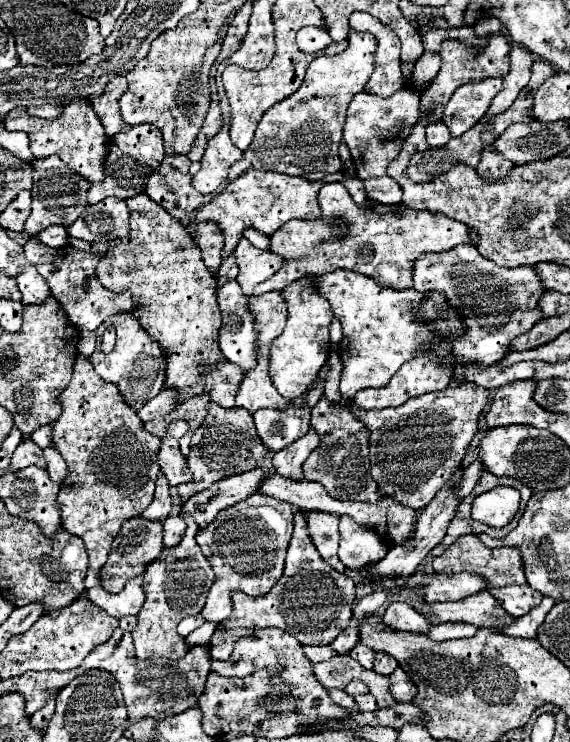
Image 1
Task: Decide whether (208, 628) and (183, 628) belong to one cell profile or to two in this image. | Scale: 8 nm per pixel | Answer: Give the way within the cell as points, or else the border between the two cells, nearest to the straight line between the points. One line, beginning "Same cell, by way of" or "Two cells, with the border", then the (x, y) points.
Two cells, with the border (185, 638), (188, 637), (188, 635), (192, 633), (192, 631), (198, 629), (200, 625), (203, 625), (205, 621)

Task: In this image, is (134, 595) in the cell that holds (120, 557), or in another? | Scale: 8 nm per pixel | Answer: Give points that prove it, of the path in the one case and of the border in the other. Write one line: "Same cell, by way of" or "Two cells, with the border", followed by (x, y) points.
Two cells, with the border (100, 584), (108, 593), (116, 594), (124, 590), (125, 584), (129, 581), (129, 578), (135, 577), (137, 574), (145, 574)

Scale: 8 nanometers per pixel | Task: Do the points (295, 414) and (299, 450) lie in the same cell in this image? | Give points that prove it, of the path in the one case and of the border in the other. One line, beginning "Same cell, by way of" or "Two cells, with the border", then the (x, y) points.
Two cells, with the border (271, 455), (303, 437), (312, 427)

